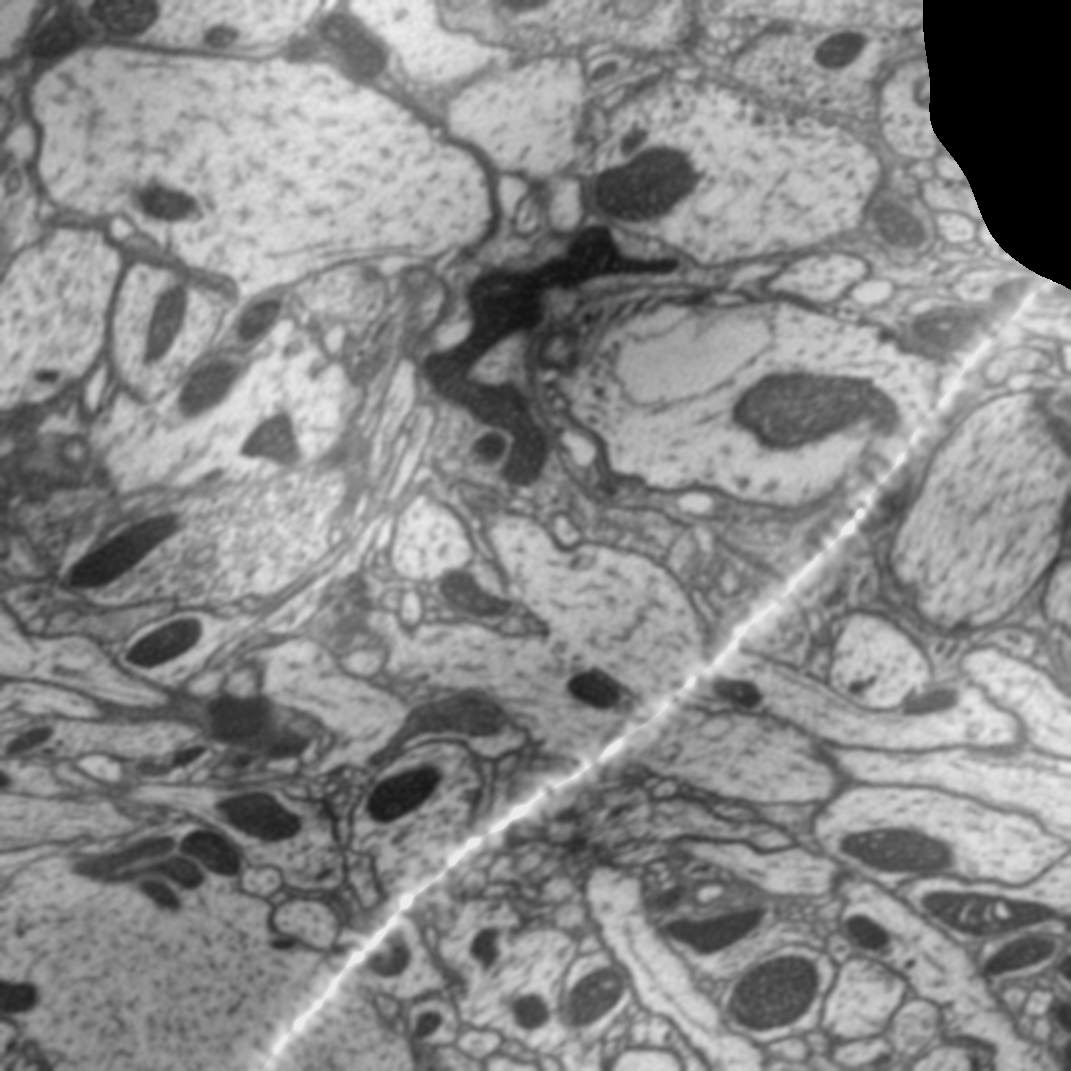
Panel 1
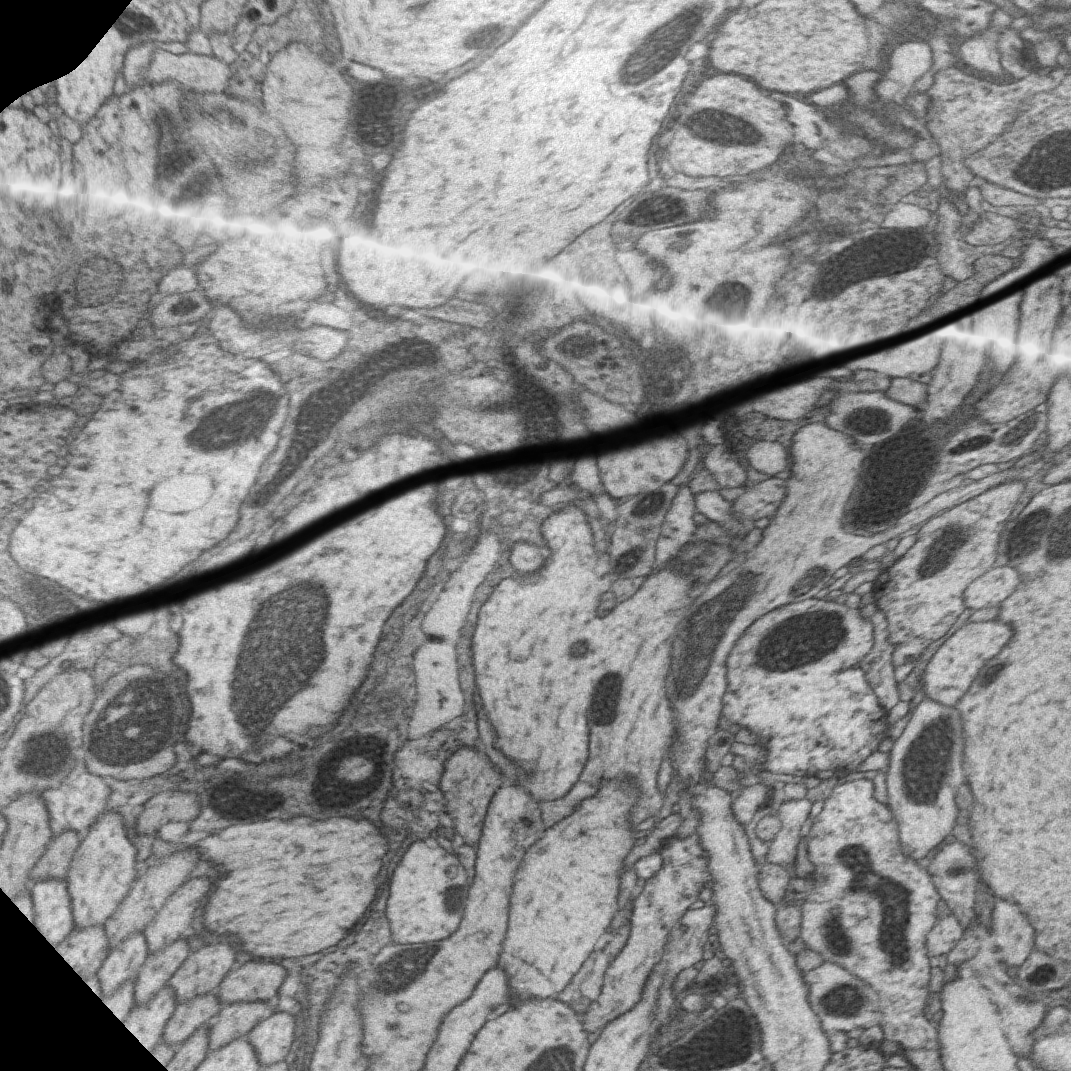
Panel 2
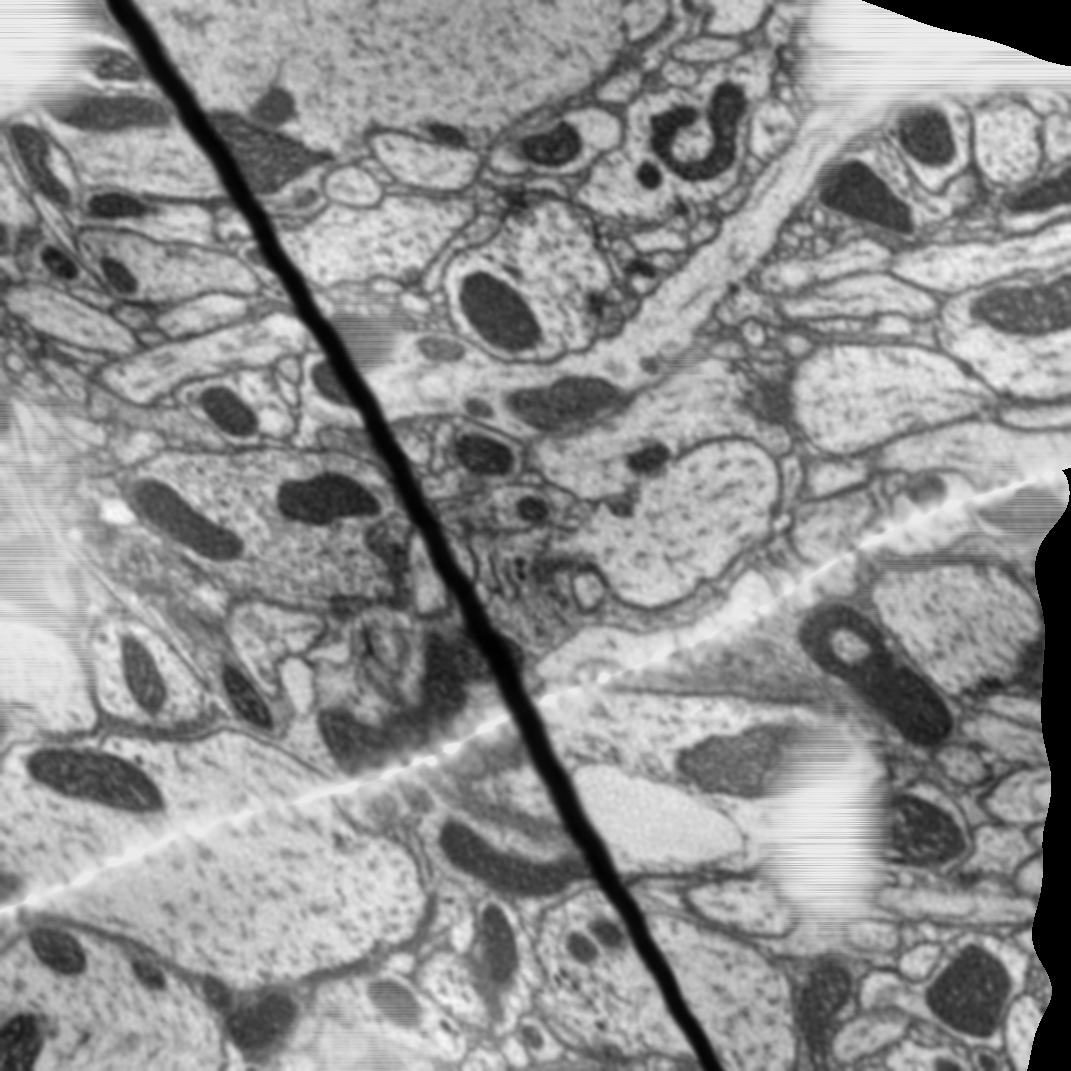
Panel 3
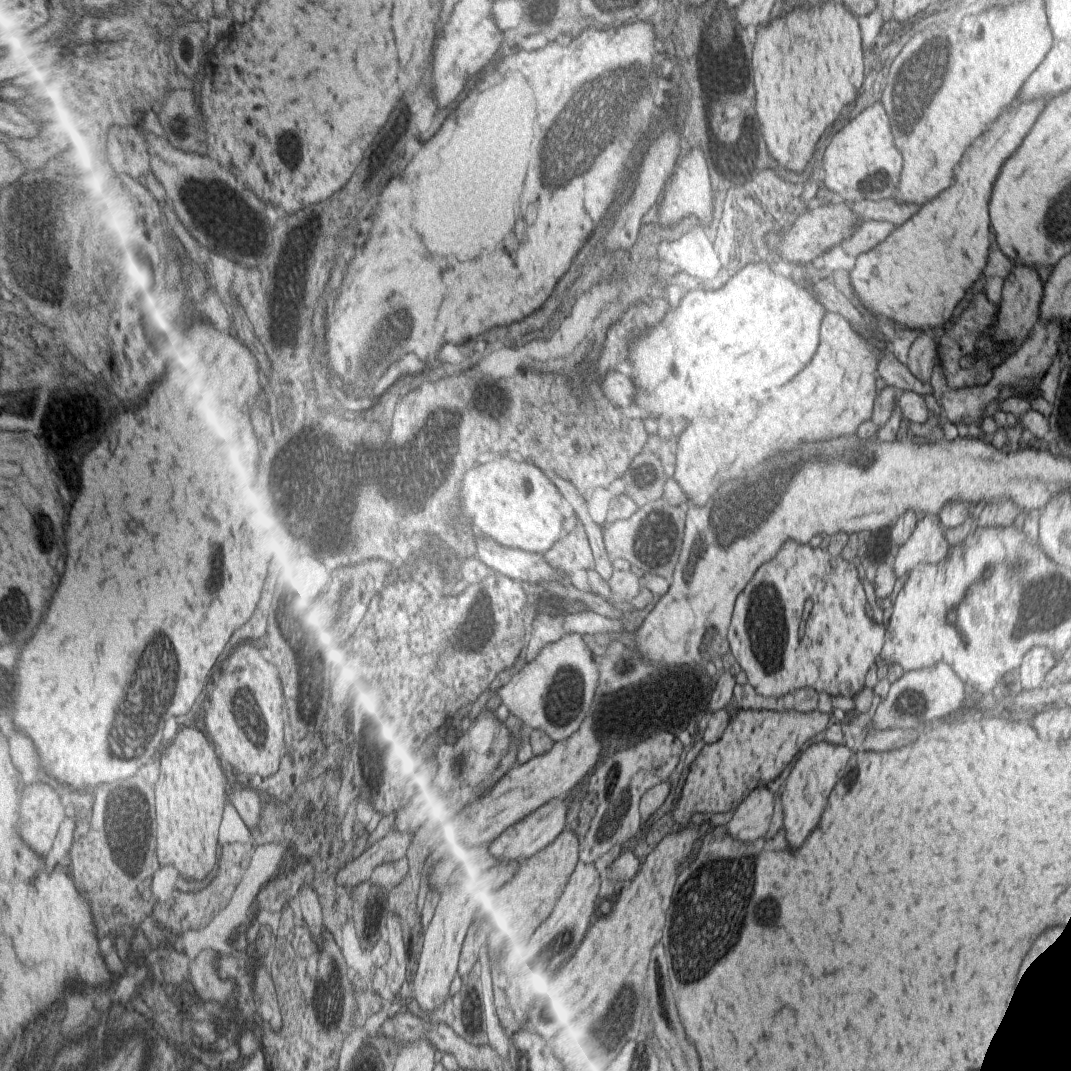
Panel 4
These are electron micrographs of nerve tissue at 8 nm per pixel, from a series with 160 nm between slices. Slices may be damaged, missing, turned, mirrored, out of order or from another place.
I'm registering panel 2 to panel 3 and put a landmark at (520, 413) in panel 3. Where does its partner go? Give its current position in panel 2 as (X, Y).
(694, 610)

